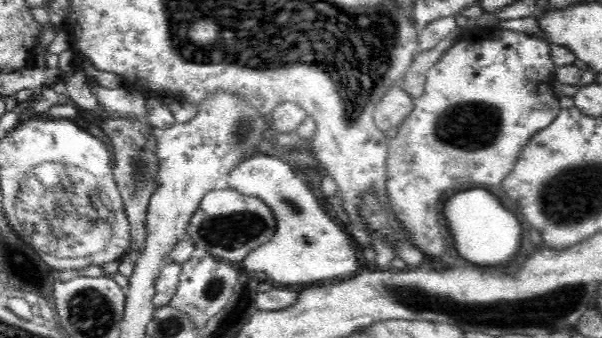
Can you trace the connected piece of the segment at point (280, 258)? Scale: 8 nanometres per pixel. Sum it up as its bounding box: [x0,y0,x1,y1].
[228,154,359,284]

